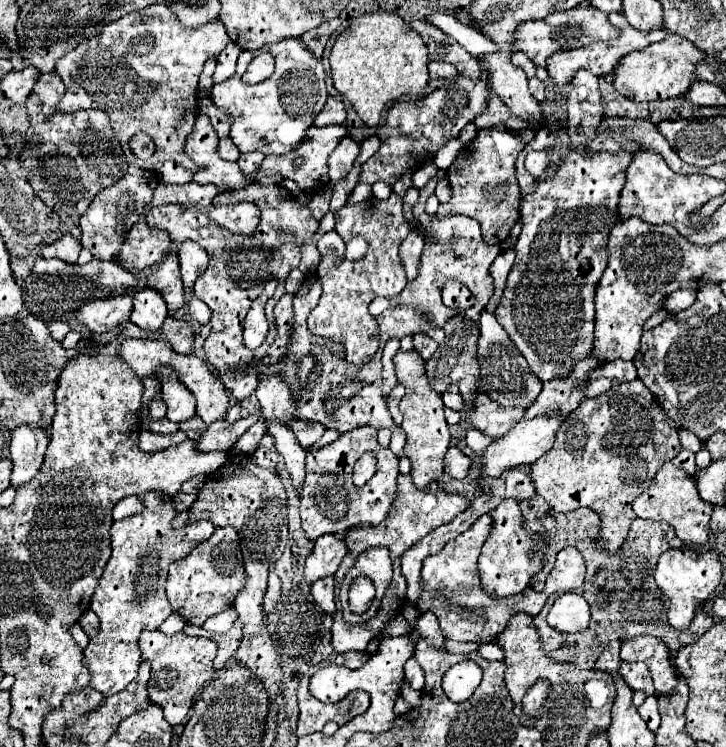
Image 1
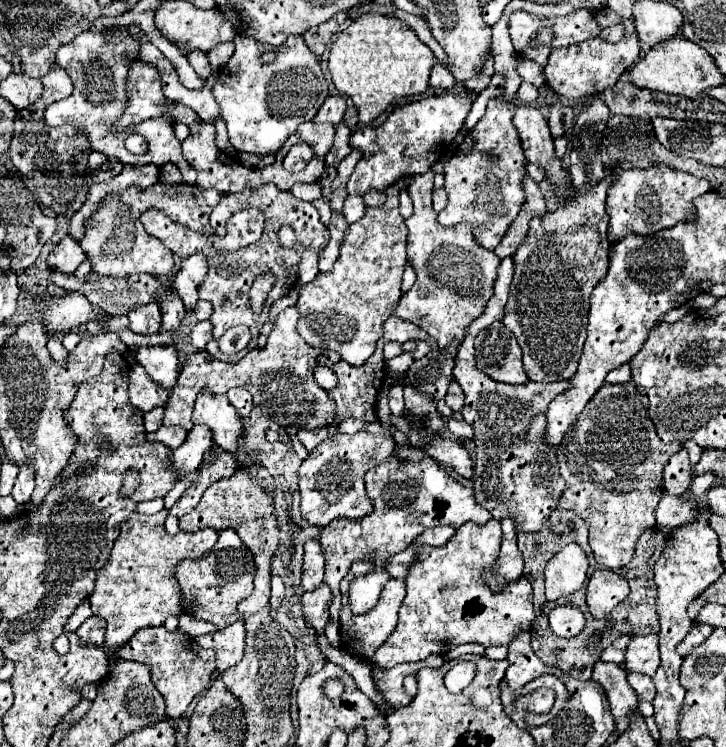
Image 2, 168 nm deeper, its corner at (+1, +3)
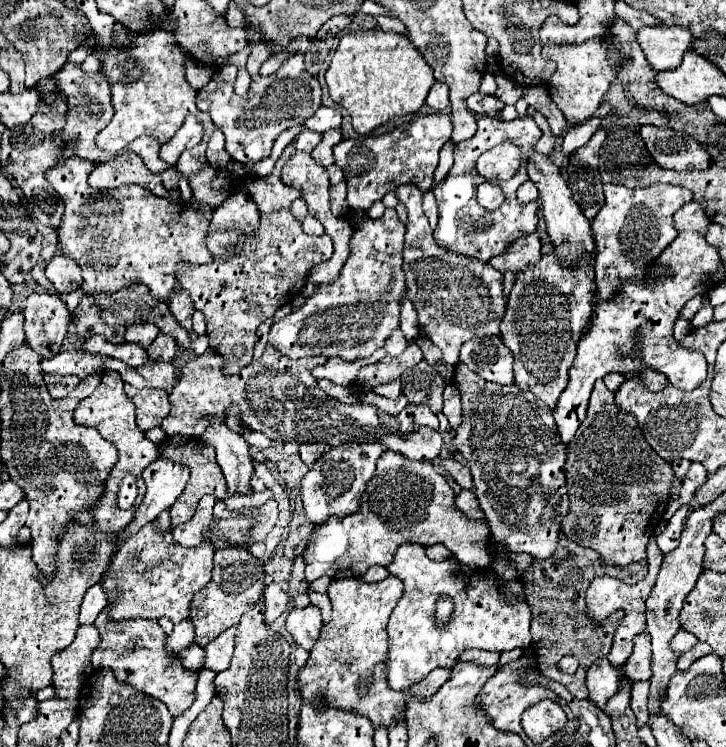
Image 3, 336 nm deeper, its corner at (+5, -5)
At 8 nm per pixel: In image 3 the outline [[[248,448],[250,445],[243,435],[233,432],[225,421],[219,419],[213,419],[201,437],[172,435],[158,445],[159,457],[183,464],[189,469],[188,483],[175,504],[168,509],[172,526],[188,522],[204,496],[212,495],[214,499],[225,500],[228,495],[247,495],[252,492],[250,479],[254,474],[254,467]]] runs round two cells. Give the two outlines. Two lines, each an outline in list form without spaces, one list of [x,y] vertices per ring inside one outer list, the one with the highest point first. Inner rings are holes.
[[[213,419],[202,433],[201,440],[214,447],[229,495],[250,494],[250,479],[254,474],[254,467],[252,456],[248,452],[250,445],[243,435],[230,430],[225,421]]]
[[[172,435],[167,436],[160,445],[158,445],[159,457],[165,460],[173,460],[176,463],[183,464],[189,469],[189,480],[182,494],[178,496],[175,504],[168,509],[172,526],[188,522],[196,513],[196,507],[200,499],[207,495],[212,495],[214,499],[225,500],[229,492],[226,487],[226,479],[218,466],[216,452],[211,444],[205,444],[201,437]]]

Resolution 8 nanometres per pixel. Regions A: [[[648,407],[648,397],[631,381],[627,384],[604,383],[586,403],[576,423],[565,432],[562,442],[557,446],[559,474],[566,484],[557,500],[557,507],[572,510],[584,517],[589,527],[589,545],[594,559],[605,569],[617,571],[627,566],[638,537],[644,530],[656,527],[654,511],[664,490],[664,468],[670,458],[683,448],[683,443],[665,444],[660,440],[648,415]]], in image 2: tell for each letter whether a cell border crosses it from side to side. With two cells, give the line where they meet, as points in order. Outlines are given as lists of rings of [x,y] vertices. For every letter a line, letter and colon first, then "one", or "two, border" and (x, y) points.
A: one

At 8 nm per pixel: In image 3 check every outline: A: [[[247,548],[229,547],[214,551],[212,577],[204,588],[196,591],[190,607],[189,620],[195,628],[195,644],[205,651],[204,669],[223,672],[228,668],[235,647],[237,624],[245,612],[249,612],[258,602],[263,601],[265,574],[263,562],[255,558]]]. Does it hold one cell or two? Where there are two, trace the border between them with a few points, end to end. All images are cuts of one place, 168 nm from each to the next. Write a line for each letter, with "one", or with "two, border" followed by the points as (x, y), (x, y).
A: two, border (236, 627), (231, 625), (224, 629), (204, 648)

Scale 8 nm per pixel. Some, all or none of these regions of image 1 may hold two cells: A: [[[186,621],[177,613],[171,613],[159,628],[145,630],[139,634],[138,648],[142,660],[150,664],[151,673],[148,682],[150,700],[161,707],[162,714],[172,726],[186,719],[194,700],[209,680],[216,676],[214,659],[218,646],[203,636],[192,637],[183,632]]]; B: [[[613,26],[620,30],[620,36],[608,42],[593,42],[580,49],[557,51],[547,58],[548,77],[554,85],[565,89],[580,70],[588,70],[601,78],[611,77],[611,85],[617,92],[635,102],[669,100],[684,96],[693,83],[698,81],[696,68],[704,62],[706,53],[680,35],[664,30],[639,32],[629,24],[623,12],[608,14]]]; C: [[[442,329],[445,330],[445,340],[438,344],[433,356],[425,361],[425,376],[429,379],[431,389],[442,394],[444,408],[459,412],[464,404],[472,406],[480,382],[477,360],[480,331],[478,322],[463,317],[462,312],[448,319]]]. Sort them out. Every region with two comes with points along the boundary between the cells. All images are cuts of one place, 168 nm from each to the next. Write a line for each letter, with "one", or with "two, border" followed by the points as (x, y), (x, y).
A: two, border (157, 628), (166, 633), (182, 632)
B: two, border (667, 33), (660, 40), (623, 57), (613, 71), (612, 77)
C: two, border (441, 393), (450, 385), (455, 385), (464, 403)

